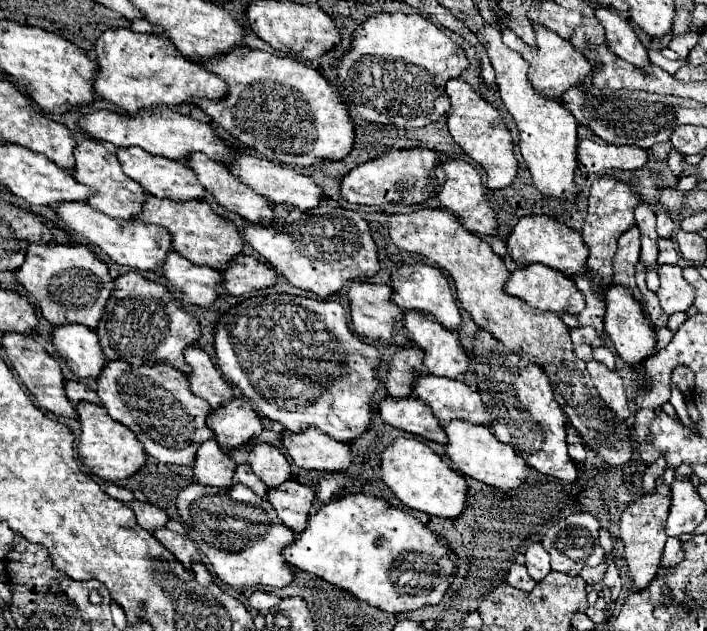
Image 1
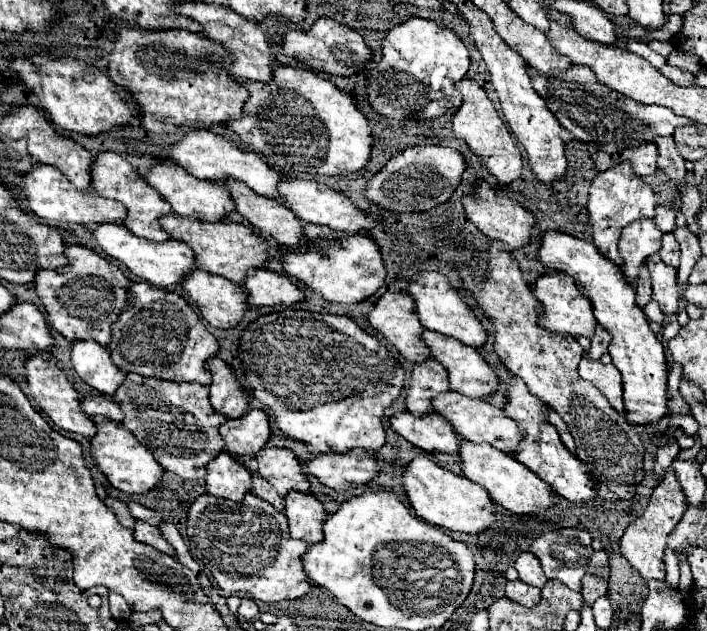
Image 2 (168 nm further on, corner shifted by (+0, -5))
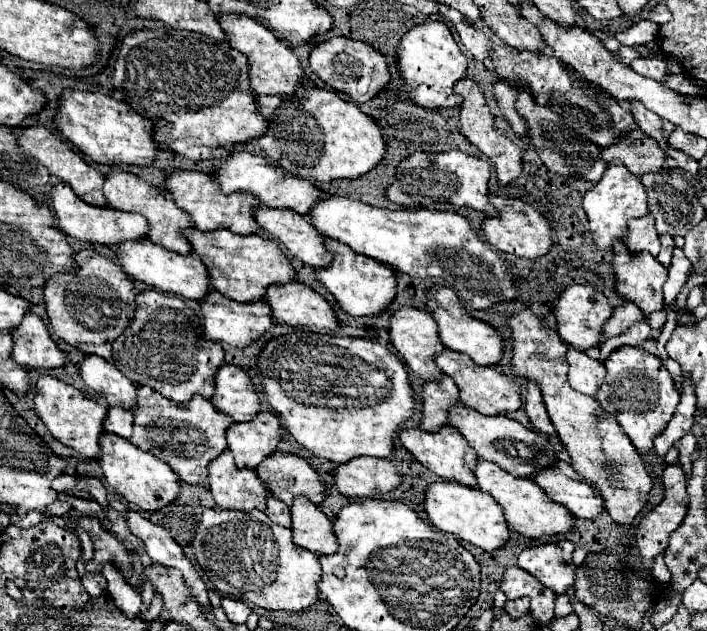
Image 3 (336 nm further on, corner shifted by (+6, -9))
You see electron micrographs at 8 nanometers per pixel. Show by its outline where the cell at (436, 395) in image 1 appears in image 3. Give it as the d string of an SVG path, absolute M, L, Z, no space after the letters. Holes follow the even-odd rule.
M455 405L451 407L449 411L449 425L459 429L459 433L467 439L467 443L477 451L479 457L483 457L485 461L491 461L495 465L499 465L503 471L515 475L515 477L533 477L537 471L545 469L545 467L553 467L559 457L555 455L555 449L551 445L551 439L543 437L541 433L537 431L531 431L527 429L525 425L521 425L519 421L515 419L509 419L507 415L479 415L477 411L471 411L467 409L465 405ZM515 443L527 443L527 445L533 445L533 447L539 447L541 449L541 455L535 459L535 461L523 461L519 455L517 455L517 449L515 449Z

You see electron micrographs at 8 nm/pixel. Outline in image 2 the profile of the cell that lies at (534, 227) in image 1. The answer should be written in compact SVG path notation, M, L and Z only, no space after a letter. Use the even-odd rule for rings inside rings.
M553 229L543 233L537 257L547 269L561 271L577 283L579 291L593 303L597 323L613 335L609 343L609 355L613 359L613 365L623 375L623 401L627 421L633 425L657 423L667 413L669 399L665 349L651 331L643 309L635 303L635 291L625 281L621 269L605 259L593 243Z

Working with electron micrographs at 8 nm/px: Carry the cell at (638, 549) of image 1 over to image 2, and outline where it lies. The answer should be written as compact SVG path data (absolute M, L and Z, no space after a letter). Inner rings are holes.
M669 467L663 481L653 489L649 505L645 507L643 515L639 515L633 523L629 523L629 527L625 529L619 549L621 555L639 571L639 575L649 581L649 579L665 579L665 563L663 563L663 551L667 545L667 537L669 533L677 527L677 523L681 521L683 513L685 513L685 497L681 495L681 487L677 483L675 471Z

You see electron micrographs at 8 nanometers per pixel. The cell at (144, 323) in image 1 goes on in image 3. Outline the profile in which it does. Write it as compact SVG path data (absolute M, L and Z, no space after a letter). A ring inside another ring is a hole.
M155 289L143 291L137 295L137 313L133 323L125 329L119 339L113 343L113 365L129 377L137 385L151 385L155 391L165 395L167 399L185 405L195 393L199 393L205 399L213 397L215 391L215 373L225 363L225 351L221 343L209 341L203 335L201 317L197 311L193 311L181 297L171 293L159 293Z

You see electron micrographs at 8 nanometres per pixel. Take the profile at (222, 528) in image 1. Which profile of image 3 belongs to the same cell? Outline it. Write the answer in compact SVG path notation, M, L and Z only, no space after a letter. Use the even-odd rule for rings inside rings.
M219 507L205 509L205 513L201 513L189 541L179 543L179 545L191 559L195 559L201 565L195 569L197 571L201 569L203 575L215 587L215 591L223 597L253 603L263 609L307 609L319 601L319 597L317 597L319 595L317 583L321 581L319 559L311 551L293 545L291 529L271 523L271 519L263 511L241 513L241 511L227 511L227 509L219 509Z

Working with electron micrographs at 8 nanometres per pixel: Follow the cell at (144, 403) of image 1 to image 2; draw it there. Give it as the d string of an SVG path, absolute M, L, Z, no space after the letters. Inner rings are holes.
M129 373L127 381L127 391L121 385L117 393L111 395L111 399L125 411L121 425L153 453L165 471L173 471L183 479L203 479L205 463L215 459L225 447L225 441L217 431L225 417L213 411L209 403L209 389L199 383L175 383L167 379L141 377L137 373Z

